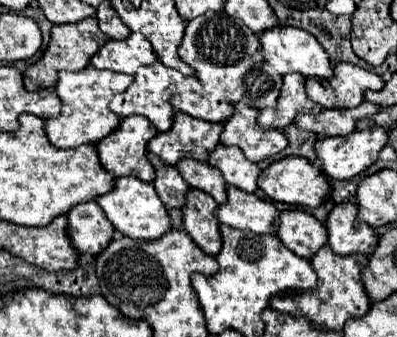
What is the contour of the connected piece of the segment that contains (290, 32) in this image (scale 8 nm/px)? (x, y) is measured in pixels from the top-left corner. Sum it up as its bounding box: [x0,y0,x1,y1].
[260,27,334,79]

